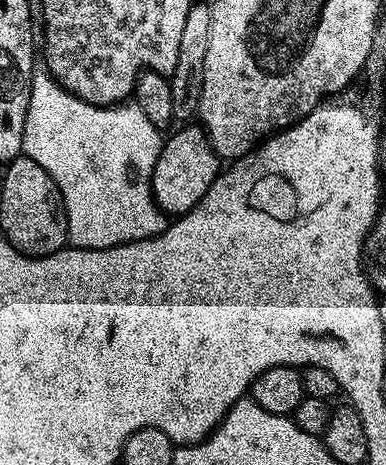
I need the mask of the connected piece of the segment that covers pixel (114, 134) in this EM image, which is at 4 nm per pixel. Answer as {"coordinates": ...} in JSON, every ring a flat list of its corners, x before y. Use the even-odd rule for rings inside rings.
{"coordinates":[[47,72,34,73,27,120,23,128,24,157,35,160,55,180,65,201,69,242,83,250,102,250,124,242,154,238,165,231,167,215,153,201,151,175,161,151,162,131,136,104,96,106,68,94]]}

